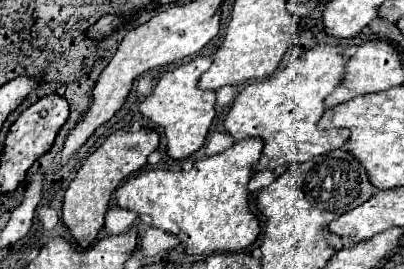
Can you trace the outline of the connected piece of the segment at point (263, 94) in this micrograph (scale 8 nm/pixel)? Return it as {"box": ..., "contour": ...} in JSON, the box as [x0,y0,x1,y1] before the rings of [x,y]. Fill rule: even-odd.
{"box":[224,42,350,172],"contour":[[[322,42],[292,60],[286,68],[274,72],[270,78],[248,84],[238,94],[224,120],[224,126],[234,136],[234,140],[242,140],[248,136],[258,136],[264,140],[264,152],[260,162],[254,164],[254,172],[306,162],[318,154],[326,154],[346,144],[346,140],[350,138],[350,130],[318,128],[318,120],[324,114],[324,100],[342,82],[346,72],[348,58],[342,56],[342,52],[342,44]]]}

